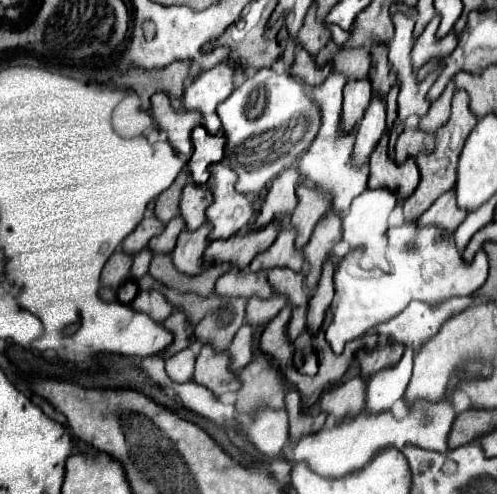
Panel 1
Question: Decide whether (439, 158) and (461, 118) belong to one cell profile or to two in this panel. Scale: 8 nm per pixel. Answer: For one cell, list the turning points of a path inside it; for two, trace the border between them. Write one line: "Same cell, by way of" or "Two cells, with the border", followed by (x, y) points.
Same cell, by way of (445, 134)

